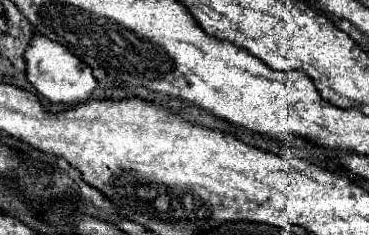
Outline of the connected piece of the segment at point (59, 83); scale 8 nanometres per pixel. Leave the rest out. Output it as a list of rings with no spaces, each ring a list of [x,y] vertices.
[[[33,35],[25,49],[25,77],[27,81],[51,103],[81,103],[91,97],[91,93],[97,87],[97,81],[91,73],[91,67],[79,61],[75,55],[71,55],[65,47],[59,43],[53,43],[45,39],[43,35]]]

